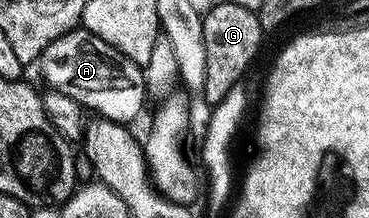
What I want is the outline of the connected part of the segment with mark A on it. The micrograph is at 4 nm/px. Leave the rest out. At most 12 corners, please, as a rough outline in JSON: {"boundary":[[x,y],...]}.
{"boundary":[[79,26],[42,51],[49,87],[108,115],[110,80],[146,92],[136,62]]}

